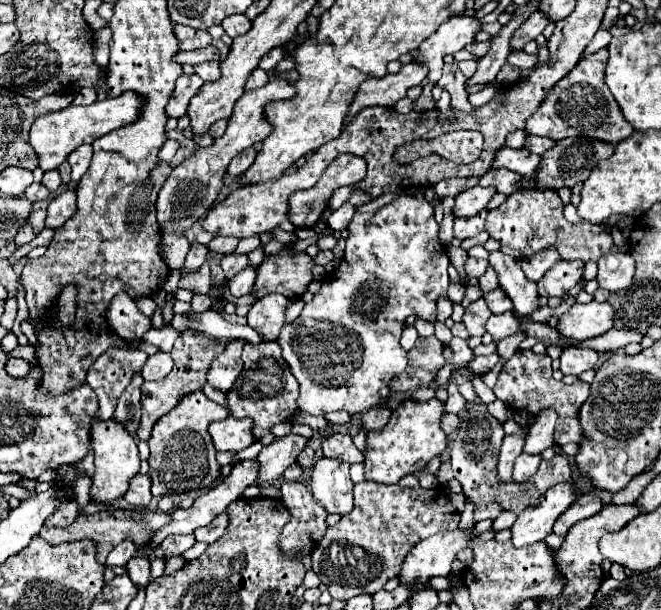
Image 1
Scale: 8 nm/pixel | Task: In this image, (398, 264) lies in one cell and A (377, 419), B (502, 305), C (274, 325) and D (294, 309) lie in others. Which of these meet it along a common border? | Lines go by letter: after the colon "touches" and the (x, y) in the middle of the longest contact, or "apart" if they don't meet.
A: touches (368, 410)
B: apart
C: touches (279, 332)
D: touches (297, 317)

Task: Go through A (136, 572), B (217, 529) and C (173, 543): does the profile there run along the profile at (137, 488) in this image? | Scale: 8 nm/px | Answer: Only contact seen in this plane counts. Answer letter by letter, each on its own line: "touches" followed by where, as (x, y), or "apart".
A: apart
B: apart
C: apart

